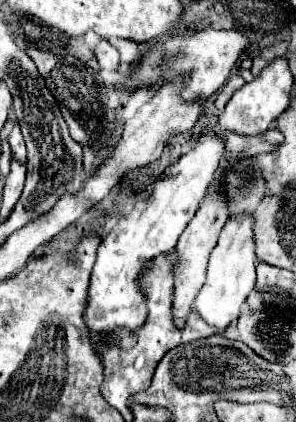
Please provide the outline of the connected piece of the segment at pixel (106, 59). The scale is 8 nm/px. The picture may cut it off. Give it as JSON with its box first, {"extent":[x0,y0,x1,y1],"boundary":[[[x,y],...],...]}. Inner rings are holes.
{"extent":[95,40,119,72],"boundary":[[[101,40],[101,42],[97,44],[95,56],[97,56],[97,60],[99,60],[99,64],[101,64],[103,70],[117,72],[117,68],[119,68],[119,52],[117,52],[117,48],[113,48],[107,40]]]}

